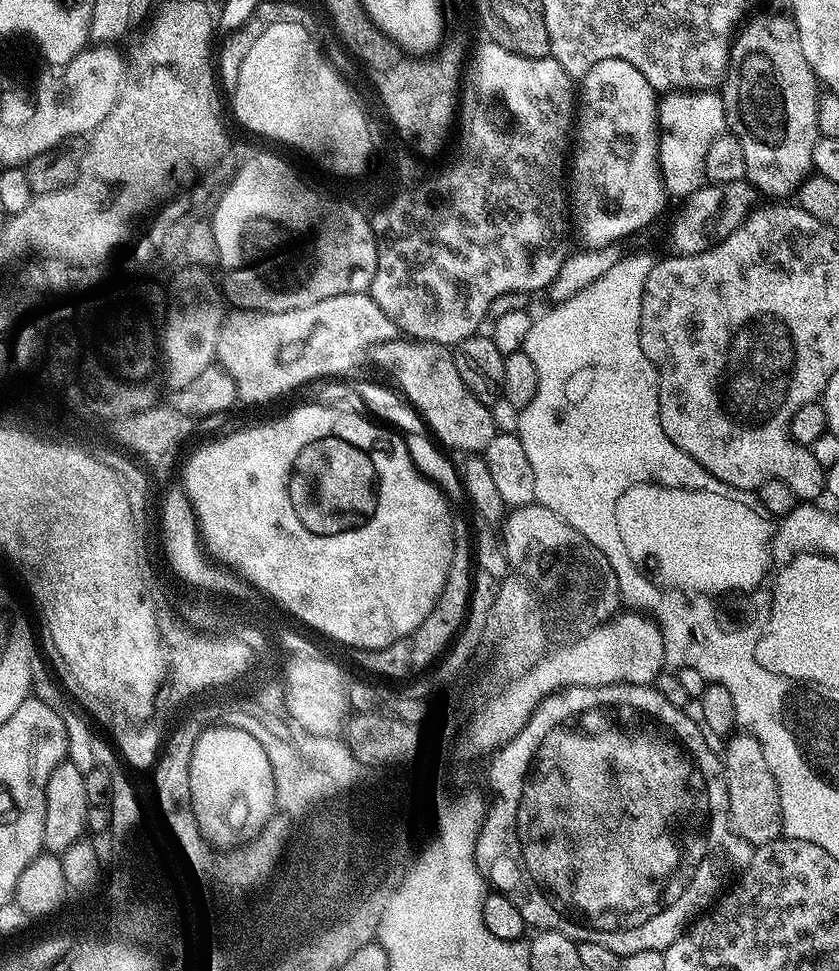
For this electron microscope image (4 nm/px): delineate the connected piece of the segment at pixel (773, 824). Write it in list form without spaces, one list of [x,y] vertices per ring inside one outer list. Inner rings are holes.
[[[740,730],[727,737],[725,744],[728,745],[722,751],[722,763],[728,791],[728,818],[733,830],[753,846],[781,839],[778,786],[774,774],[770,774],[770,766],[766,766],[766,754],[762,754],[758,738],[747,730]]]

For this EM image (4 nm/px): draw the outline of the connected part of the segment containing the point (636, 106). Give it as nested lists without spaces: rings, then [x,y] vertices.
[[[606,58],[598,62],[598,66],[590,69],[578,84],[578,127],[574,132],[574,155],[570,160],[570,212],[574,217],[574,228],[580,231],[583,242],[590,248],[601,248],[607,244],[624,242],[632,233],[640,229],[647,229],[651,220],[664,208],[664,196],[666,189],[664,178],[660,175],[660,137],[656,122],[656,109],[658,107],[658,93],[655,88],[642,78],[642,70],[634,70],[630,62],[622,62],[618,58]]]

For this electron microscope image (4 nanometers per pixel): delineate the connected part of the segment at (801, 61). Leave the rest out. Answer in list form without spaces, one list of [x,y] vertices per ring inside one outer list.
[[[749,15],[739,25],[728,50],[728,70],[722,81],[724,122],[727,131],[734,133],[742,142],[742,154],[746,154],[746,177],[757,193],[764,192],[768,198],[788,198],[799,188],[800,183],[813,171],[812,155],[816,141],[820,139],[820,128],[816,125],[818,107],[818,81],[806,54],[802,54],[802,42],[798,42],[796,21],[791,15]]]

